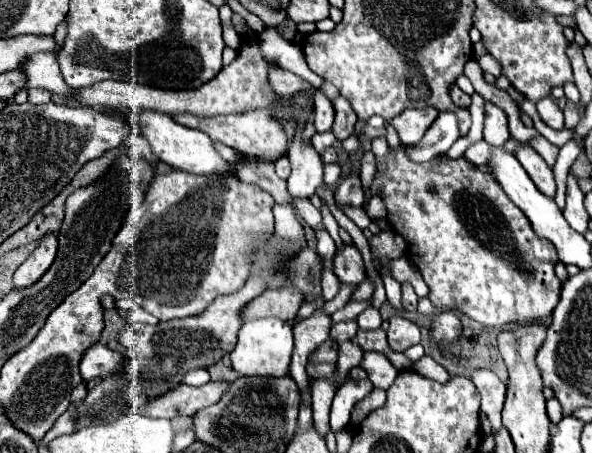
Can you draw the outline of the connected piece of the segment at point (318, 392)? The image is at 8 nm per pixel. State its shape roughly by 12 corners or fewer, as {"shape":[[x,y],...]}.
{"shape":[[315,379],[313,423],[325,437],[329,409],[337,387],[327,379]]}

